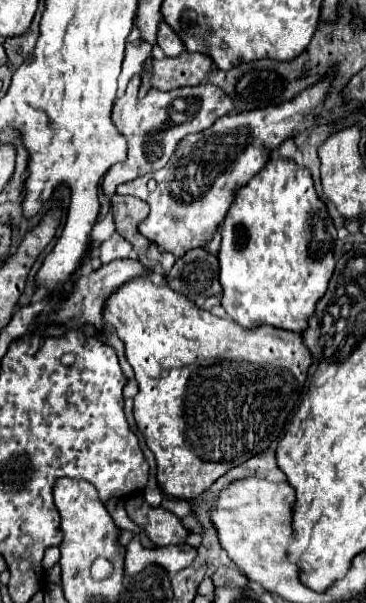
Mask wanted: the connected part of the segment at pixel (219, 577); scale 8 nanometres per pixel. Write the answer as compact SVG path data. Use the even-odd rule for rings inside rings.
M218 567L212 575L214 585L222 587L222 585L232 585L232 587L244 587L248 583L246 575L240 573L236 567Z

